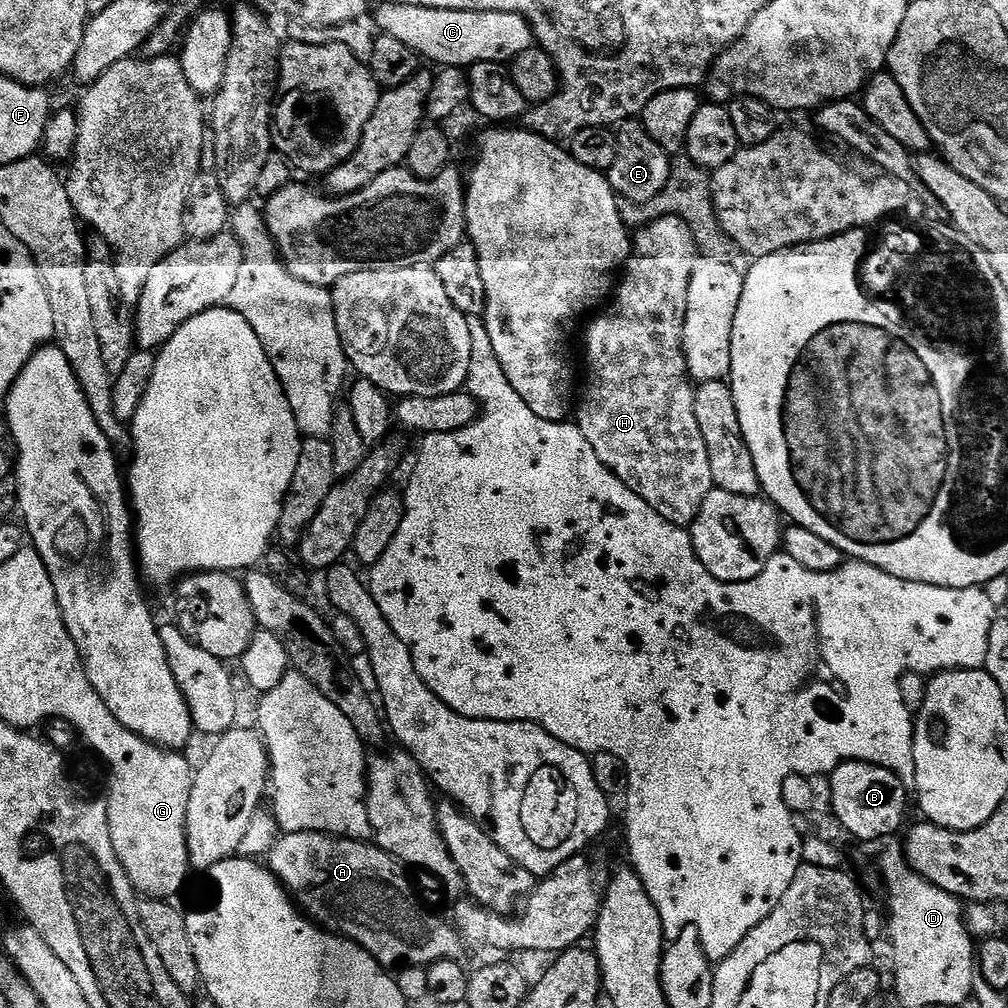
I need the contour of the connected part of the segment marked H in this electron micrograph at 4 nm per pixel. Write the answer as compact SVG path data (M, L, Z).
M664 216L661 220L650 222L645 228L641 228L635 233L634 239L632 240L632 250L626 260L626 267L619 277L618 287L615 289L610 303L603 311L596 314L601 314L601 316L593 315L591 317L591 320L593 319L592 325L589 326L588 337L584 340L584 348L588 351L588 381L584 384L584 397L582 397L581 400L579 397L578 407L574 412L575 423L578 425L581 434L586 438L586 442L590 442L594 454L598 454L601 462L603 462L630 491L638 493L659 516L666 518L666 522L676 524L679 528L683 529L687 529L695 522L696 516L702 510L702 504L706 502L706 498L712 493L714 487L712 482L712 467L710 466L710 454L706 448L706 438L702 438L702 430L698 426L698 414L694 414L696 388L689 377L688 359L684 356L684 319L686 318L686 310L688 309L690 280L692 278L692 272L696 268L697 259L698 249L696 239L692 236L692 232L688 228L688 223L686 223L685 220L681 220L679 216Z

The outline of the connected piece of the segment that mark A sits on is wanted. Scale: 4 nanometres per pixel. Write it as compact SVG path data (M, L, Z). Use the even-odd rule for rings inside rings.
M285 832L281 835L273 846L270 855L266 860L267 867L280 879L280 883L288 889L293 900L315 923L331 930L346 940L352 940L358 946L365 948L368 953L375 958L385 969L392 970L395 964L399 966L429 966L439 960L456 960L464 952L464 936L452 924L447 924L444 920L439 920L436 916L431 916L426 909L420 905L420 896L416 893L416 888L412 885L412 880L407 876L405 865L401 864L395 856L388 852L383 852L377 848L375 843L364 840L350 840L347 836L330 836L327 832Z

